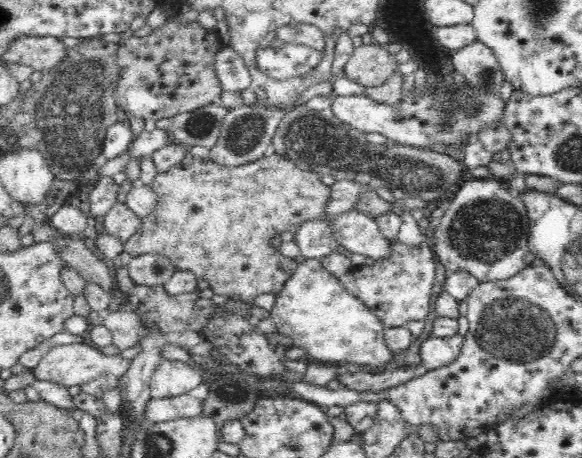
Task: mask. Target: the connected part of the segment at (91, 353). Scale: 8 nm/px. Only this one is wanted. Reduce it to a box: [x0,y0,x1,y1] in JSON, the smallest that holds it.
[31,342,132,388]

